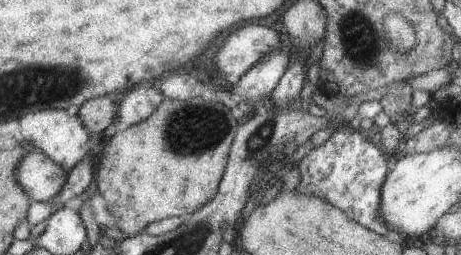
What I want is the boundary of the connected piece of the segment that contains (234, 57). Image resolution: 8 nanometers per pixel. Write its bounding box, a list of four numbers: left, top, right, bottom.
[215,23,282,81]

